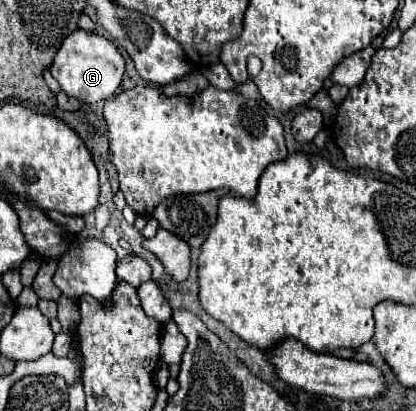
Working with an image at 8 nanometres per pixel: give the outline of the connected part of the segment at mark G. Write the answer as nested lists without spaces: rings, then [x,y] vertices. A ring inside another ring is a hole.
[[[76,29],[74,33],[70,33],[70,37],[66,37],[62,47],[58,49],[50,73],[60,83],[60,89],[66,95],[76,97],[84,103],[98,103],[110,99],[120,87],[124,75],[124,57],[110,39],[98,33]]]

